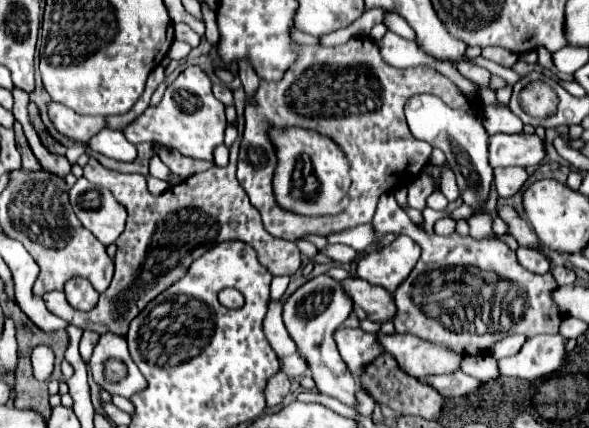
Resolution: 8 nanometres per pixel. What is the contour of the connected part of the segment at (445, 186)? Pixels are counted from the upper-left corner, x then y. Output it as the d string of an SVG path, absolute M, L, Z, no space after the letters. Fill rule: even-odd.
M448 165L440 167L440 191L448 197L448 201L458 199L458 187L456 187L456 179L454 173L450 171Z

